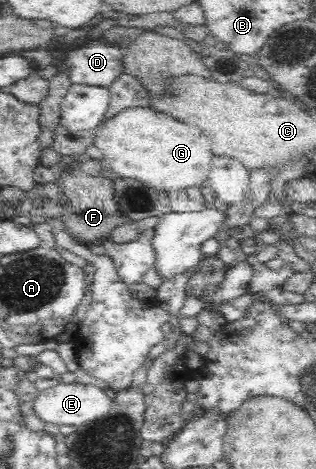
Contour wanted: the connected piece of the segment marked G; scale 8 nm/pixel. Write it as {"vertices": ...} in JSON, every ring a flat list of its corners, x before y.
{"vertices":[[130,108,114,117,106,119,95,129,93,144,96,144,103,155,103,167,118,173,121,178,134,179,156,188,164,194,165,191,186,191,184,187,200,187,209,181,212,153,210,140,200,129,188,127,178,119,154,113,150,108]]}

